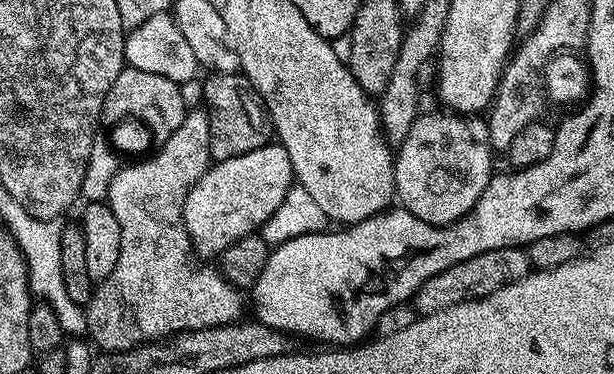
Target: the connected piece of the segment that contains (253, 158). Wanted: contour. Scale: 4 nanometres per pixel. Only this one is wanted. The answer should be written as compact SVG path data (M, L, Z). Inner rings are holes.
M265 144L253 152L245 152L245 156L233 156L233 160L208 166L183 205L183 223L191 235L194 253L200 259L211 260L223 255L229 244L256 233L281 206L294 177L289 152L278 144Z

